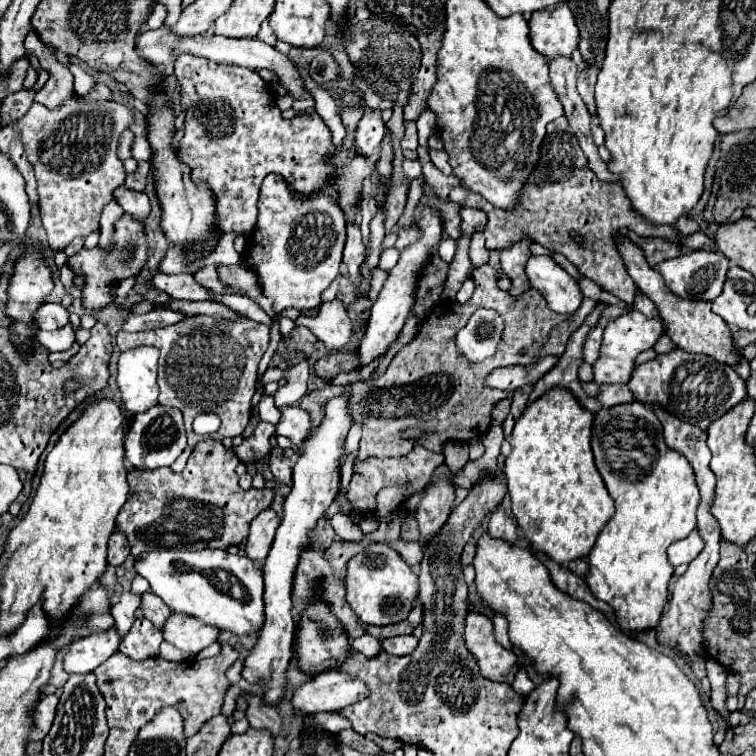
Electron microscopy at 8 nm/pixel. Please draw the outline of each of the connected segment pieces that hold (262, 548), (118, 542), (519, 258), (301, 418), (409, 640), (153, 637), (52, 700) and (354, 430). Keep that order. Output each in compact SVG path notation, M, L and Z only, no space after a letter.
M270 508L260 512L250 522L250 534L246 538L246 556L258 562L264 562L268 556L268 548L272 546L274 532L280 524L280 518Z
M114 532L112 538L110 538L110 544L108 544L108 564L112 566L120 566L126 556L130 554L130 546L128 546L128 540L122 532Z
M520 240L518 244L502 250L502 254L500 254L500 258L502 258L502 268L504 268L504 272L506 272L506 274L510 276L510 280L512 280L512 290L510 290L512 296L518 296L518 294L522 294L524 290L530 288L528 276L526 276L526 272L524 272L524 264L526 264L526 260L530 258L528 244L530 244L530 240Z
M288 406L282 410L280 420L276 424L276 434L282 434L290 438L296 446L302 446L310 430L310 418L308 414L298 406Z
M414 634L394 636L394 638L382 640L382 648L384 648L388 654L394 654L394 656L406 656L406 654L410 654L416 646L418 646L418 638L416 638Z
M136 618L130 632L120 642L120 652L132 660L144 660L148 656L158 656L162 640L162 632L150 620Z
M48 694L38 702L38 706L36 706L36 728L40 728L42 732L50 730L54 714L56 714L56 706L58 706L56 694Z
M353 424L346 436L346 439L344 441L344 449L345 449L345 455L340 460L340 466L342 466L347 459L347 457L356 449L359 447L359 442L362 435L362 429L360 424Z

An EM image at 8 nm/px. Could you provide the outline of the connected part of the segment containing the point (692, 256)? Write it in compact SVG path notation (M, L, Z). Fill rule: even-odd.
M694 250L688 254L682 254L678 258L664 260L656 266L656 270L664 276L666 286L678 294L680 298L690 298L690 300L714 300L726 282L728 274L728 258L720 252L712 250Z

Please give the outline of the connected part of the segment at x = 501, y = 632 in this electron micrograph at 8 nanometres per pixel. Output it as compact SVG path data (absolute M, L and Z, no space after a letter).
M494 616L492 622L494 622L494 636L496 636L496 642L500 642L506 650L512 650L512 642L508 640L508 634L506 634L508 622L504 620L504 616Z

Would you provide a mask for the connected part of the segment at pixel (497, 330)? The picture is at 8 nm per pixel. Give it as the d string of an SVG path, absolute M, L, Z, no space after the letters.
M478 308L456 334L456 346L468 360L480 362L496 352L502 342L502 332L502 316L492 308Z

